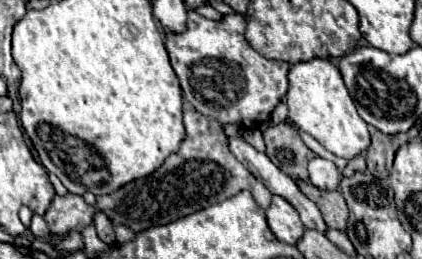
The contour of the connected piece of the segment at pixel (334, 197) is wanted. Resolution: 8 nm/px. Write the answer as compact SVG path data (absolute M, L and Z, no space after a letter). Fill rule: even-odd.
M297 180L297 186L309 200L313 200L317 204L317 208L321 210L323 220L329 228L345 230L349 212L347 212L343 196L337 190L331 190L331 192L329 190L319 190L317 186L313 186L311 182L305 182L305 180Z

